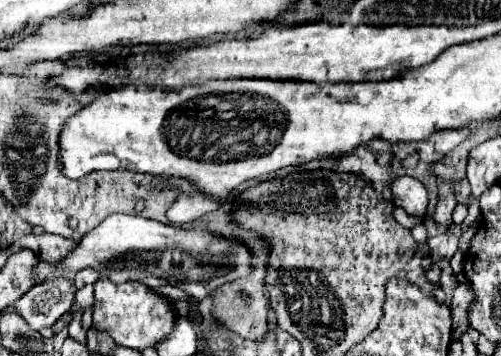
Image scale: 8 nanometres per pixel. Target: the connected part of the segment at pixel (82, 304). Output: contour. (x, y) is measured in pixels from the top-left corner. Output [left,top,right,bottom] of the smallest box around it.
[70,285,94,313]

